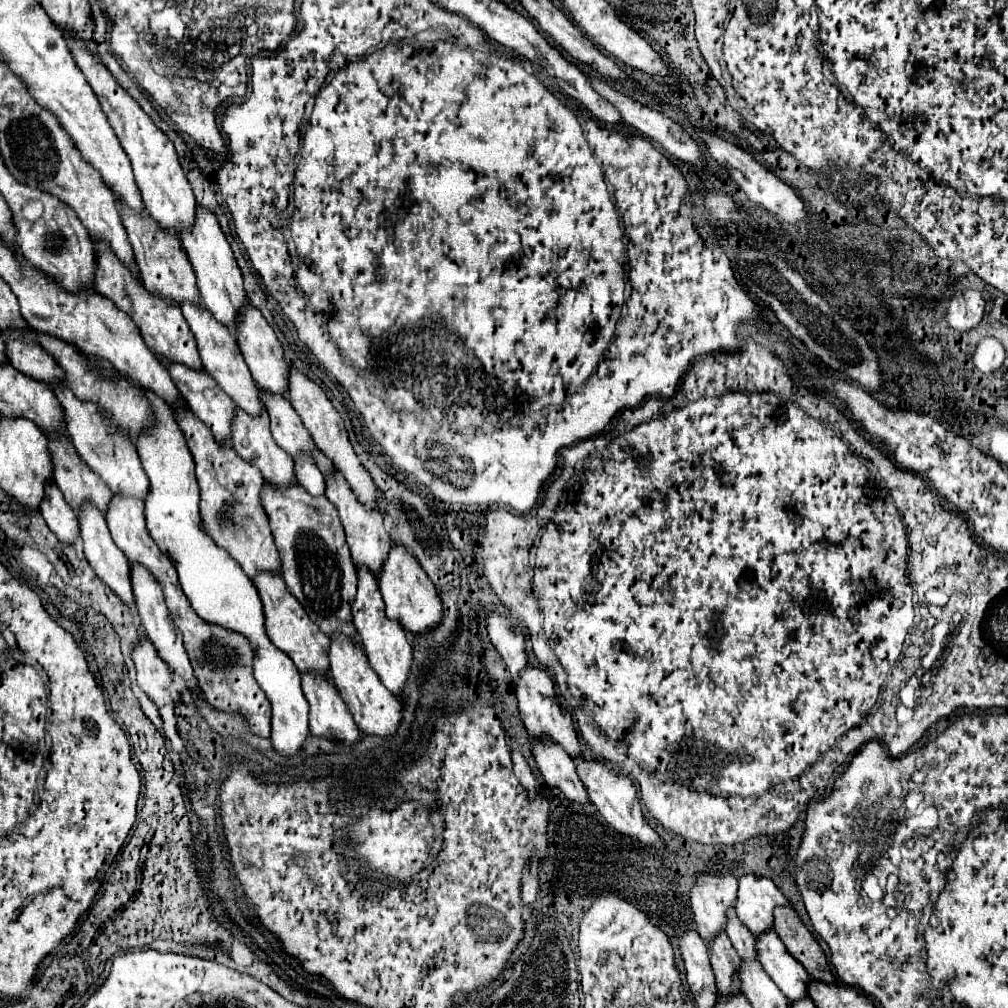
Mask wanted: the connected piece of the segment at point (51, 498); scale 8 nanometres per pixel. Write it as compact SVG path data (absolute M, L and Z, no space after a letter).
M49 486L45 500L41 502L41 516L45 518L51 532L63 542L65 546L75 546L79 538L79 518L65 502L63 494L57 486Z

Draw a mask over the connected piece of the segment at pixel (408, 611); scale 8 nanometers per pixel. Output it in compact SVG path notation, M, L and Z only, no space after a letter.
M397 546L389 552L389 558L385 560L385 566L381 570L379 590L381 590L385 606L387 606L387 616L391 620L397 620L403 626L403 630L409 632L411 636L429 634L441 624L443 602L437 594L433 582L429 580L429 576L417 562L417 558L411 552L407 552L405 548Z

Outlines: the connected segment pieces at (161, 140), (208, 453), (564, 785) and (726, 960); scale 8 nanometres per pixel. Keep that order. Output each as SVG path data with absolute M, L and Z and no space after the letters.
M69 38L67 46L75 58L75 64L81 68L81 72L85 74L93 92L97 94L111 128L115 130L123 150L127 152L127 156L131 160L133 174L137 178L137 186L141 188L141 194L143 194L145 212L163 230L167 230L167 232L171 230L175 236L181 236L183 230L193 228L197 204L195 204L193 190L185 178L185 172L177 160L177 152L173 148L173 142L153 124L153 120L141 110L141 106L115 82L111 72L103 64L99 64L99 60L93 58L93 54L89 50L85 50L85 46L81 46L73 38Z
M175 412L175 418L187 438L189 450L195 460L195 474L201 488L201 520L205 532L213 542L227 550L231 558L239 562L249 578L261 572L281 574L281 558L277 554L269 518L261 504L261 492L265 486L263 474L233 450L229 444L217 444L211 430L197 420L191 412Z
M531 740L531 750L537 762L539 772L543 774L547 786L559 788L567 800L587 806L591 804L585 784L581 782L577 770L575 770L575 762L569 758L569 754L547 740Z
M725 932L719 934L711 944L711 966L713 966L717 988L721 994L739 994L741 992L741 980L737 978L741 958L733 950Z

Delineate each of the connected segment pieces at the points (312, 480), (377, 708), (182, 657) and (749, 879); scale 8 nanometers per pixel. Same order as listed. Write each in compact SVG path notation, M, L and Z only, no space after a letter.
M297 456L295 460L295 474L299 484L311 494L311 496L323 496L325 494L325 478L315 466L315 462L309 456Z
M333 634L331 640L333 642L331 642L331 648L329 648L329 662L331 662L329 676L335 684L335 688L339 690L341 698L349 706L359 730L363 734L381 736L381 738L397 736L397 732L401 728L401 720L403 720L401 702L381 684L381 680L377 678L377 674L369 666L367 658L365 658L365 652L359 646L355 646L349 638L345 638L341 634Z
M131 564L131 582L133 582L133 594L135 594L135 602L137 602L137 612L139 612L139 618L141 618L141 624L149 636L149 640L153 642L159 658L171 668L171 672L179 674L183 680L185 680L185 686L199 694L199 688L197 688L197 678L193 676L193 670L191 670L191 664L189 664L189 658L187 658L187 652L183 648L183 642L181 642L181 632L173 626L173 620L169 616L169 610L165 606L165 600L163 600L163 592L161 592L161 586L157 584L157 580L153 578L153 574L139 566L139 564Z
M747 874L739 880L737 918L753 936L761 936L773 928L773 910L777 906L789 906L789 900L769 878Z

